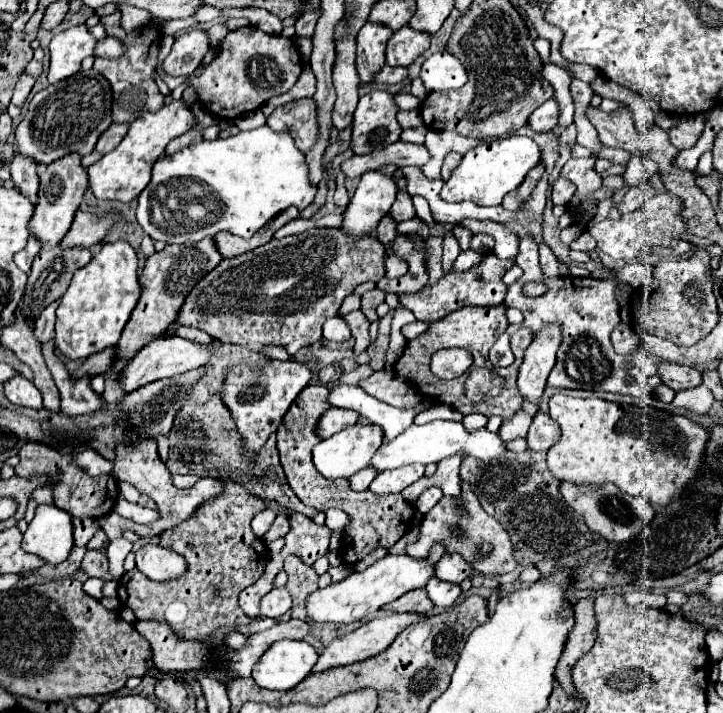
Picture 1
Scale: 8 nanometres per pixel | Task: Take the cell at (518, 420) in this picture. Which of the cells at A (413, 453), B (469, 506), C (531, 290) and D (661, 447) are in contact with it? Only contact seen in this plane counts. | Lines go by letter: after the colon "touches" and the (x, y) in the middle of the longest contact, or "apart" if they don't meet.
A: touches (500, 437)
B: apart
C: apart
D: apart

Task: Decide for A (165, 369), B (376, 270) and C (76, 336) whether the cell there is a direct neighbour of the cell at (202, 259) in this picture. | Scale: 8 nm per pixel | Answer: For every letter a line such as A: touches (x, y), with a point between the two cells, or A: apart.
A: touches (131, 359)
B: touches (190, 292)
C: touches (133, 309)

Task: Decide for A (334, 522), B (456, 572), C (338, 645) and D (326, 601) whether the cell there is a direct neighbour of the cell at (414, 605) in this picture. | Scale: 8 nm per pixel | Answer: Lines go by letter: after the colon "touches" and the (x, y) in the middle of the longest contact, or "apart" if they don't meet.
A: apart
B: apart
C: touches (409, 612)
D: touches (402, 596)

